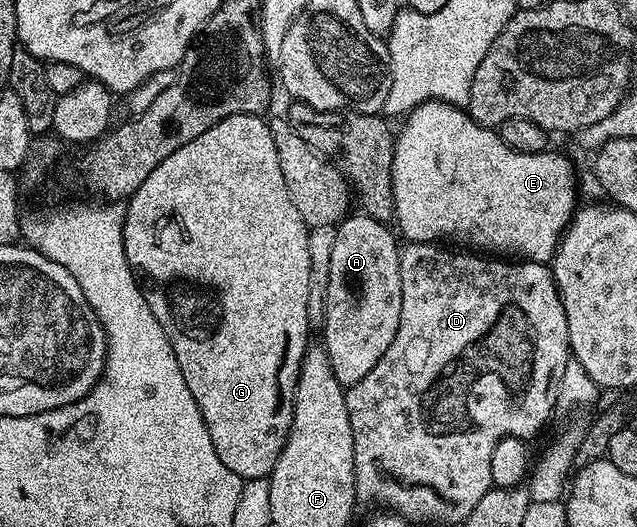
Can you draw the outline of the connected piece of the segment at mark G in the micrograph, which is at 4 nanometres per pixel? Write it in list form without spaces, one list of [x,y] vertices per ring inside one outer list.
[[[245,112],[232,114],[212,130],[200,134],[200,138],[192,138],[192,142],[184,142],[180,150],[172,150],[136,191],[128,197],[122,218],[124,234],[124,252],[134,269],[146,295],[152,314],[156,314],[156,322],[164,326],[164,334],[174,351],[176,362],[180,362],[180,374],[184,374],[184,382],[188,382],[188,390],[192,390],[192,398],[196,398],[196,406],[200,406],[204,426],[208,426],[208,438],[212,438],[212,446],[216,446],[216,454],[220,454],[220,462],[232,470],[243,482],[252,479],[269,477],[270,471],[276,466],[282,448],[292,426],[294,417],[294,395],[298,385],[298,375],[307,344],[312,340],[312,329],[308,318],[308,234],[304,218],[296,211],[292,202],[292,194],[288,194],[288,186],[284,182],[284,174],[280,171],[280,158],[276,158],[276,142],[272,142],[270,125],[261,115]]]

